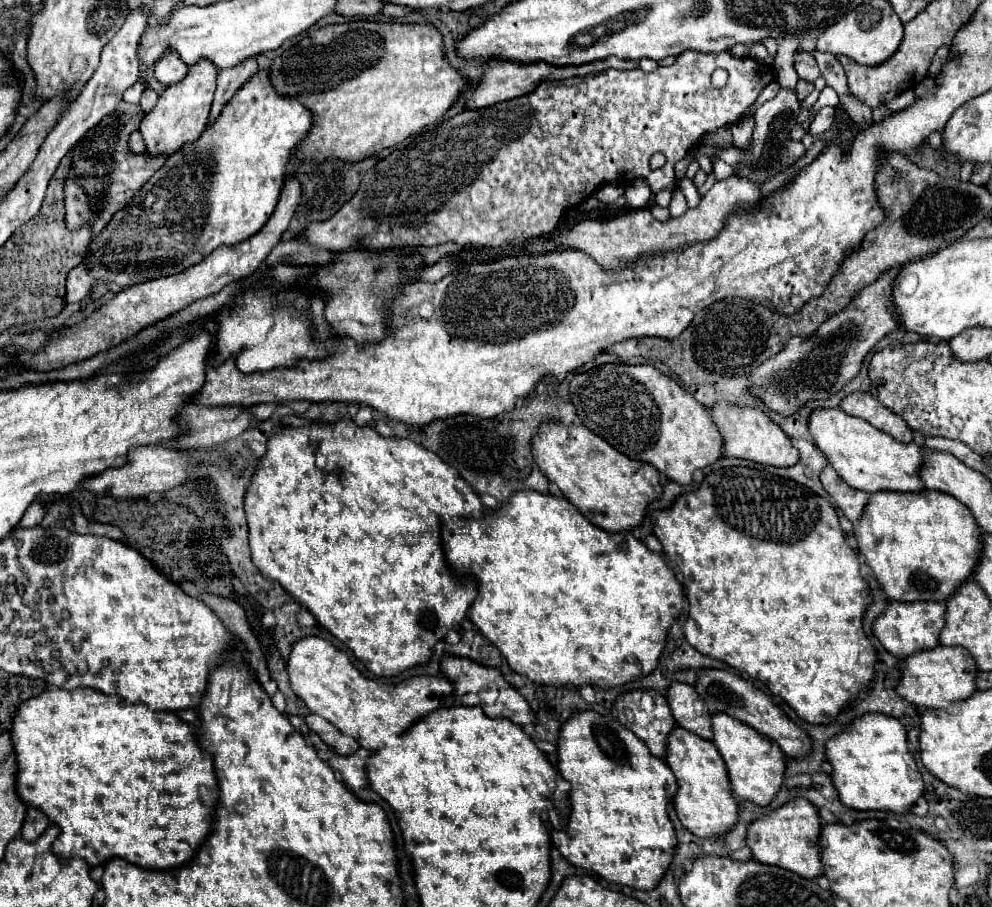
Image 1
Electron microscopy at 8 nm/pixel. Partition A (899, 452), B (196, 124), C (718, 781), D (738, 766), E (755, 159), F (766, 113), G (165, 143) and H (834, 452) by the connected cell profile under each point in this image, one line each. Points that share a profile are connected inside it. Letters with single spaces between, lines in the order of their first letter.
A H
B G
C
D
E F

